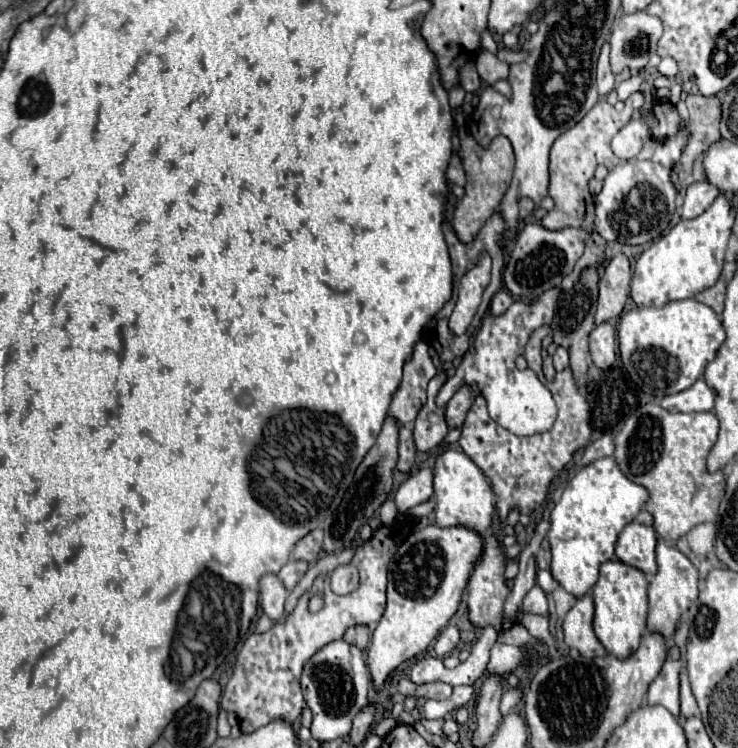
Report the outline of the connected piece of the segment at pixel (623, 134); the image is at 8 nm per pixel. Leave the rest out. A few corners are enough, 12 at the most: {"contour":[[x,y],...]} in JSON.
{"contour":[[641,120],[623,126],[613,142],[619,160],[639,154],[649,138]]}

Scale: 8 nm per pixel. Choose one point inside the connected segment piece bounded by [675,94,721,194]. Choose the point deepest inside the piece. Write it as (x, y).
(705, 113)

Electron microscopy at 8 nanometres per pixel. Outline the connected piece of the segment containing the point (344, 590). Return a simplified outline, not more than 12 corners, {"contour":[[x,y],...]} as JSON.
{"contour":[[353,564],[335,568],[331,590],[349,594],[359,586],[359,570]]}

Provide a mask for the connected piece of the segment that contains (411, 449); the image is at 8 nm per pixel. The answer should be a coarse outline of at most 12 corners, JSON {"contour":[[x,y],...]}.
{"contour":[[399,428],[399,462],[395,470],[409,472],[417,448],[413,430]]}

